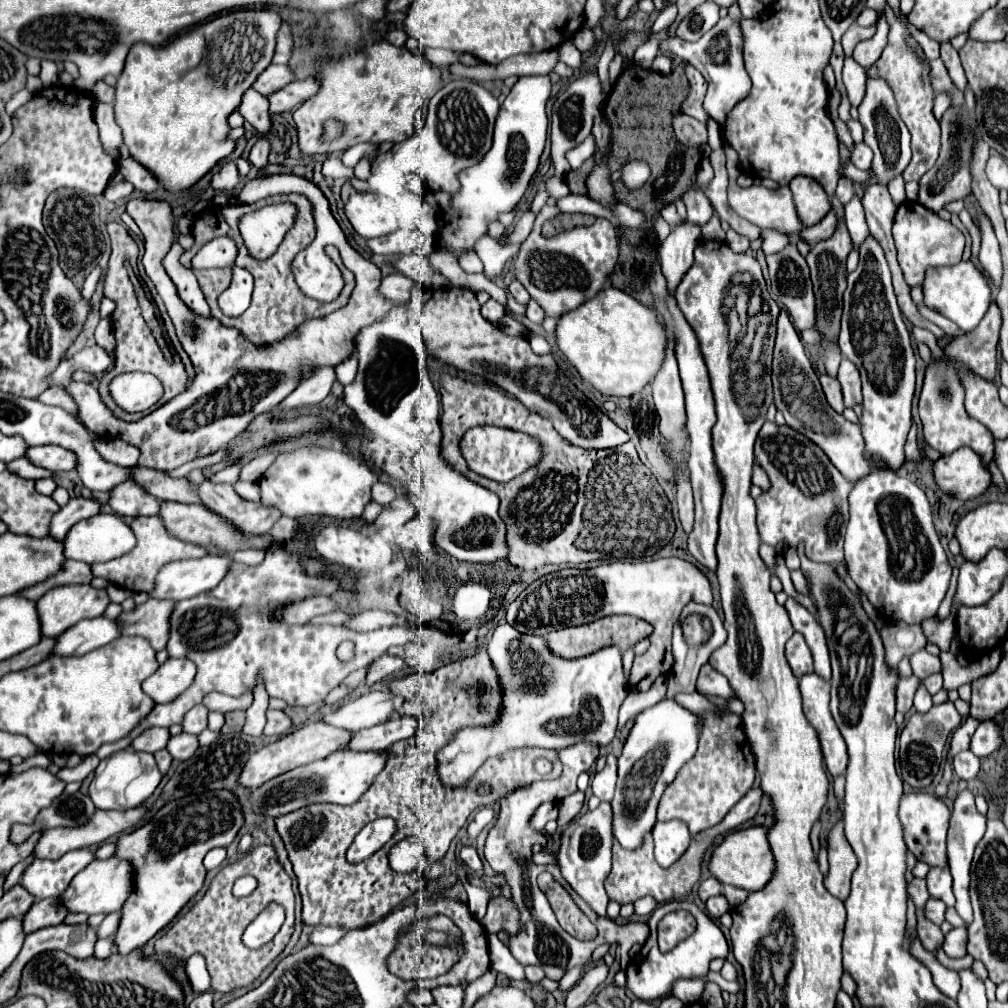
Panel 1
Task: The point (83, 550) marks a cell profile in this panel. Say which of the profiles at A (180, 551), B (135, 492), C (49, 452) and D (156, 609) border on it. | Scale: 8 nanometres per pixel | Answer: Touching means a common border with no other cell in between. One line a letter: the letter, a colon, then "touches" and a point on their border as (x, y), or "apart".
A: touches (126, 551)
B: touches (117, 515)
C: apart
D: apart

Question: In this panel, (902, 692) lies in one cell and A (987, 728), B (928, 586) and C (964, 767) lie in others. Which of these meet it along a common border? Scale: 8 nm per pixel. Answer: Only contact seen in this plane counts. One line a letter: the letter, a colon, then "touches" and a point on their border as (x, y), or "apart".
A: apart
B: apart
C: apart

